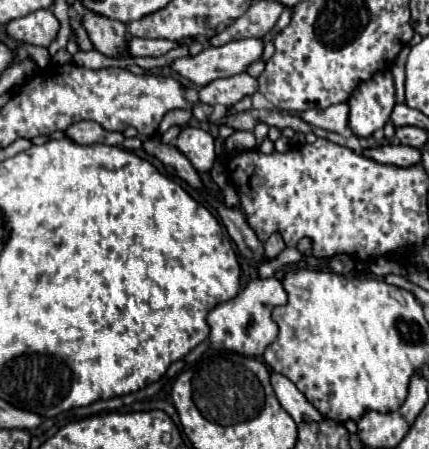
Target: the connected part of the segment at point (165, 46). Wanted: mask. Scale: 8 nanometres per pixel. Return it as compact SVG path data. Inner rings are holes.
M129 39L129 53L133 57L161 57L167 51L179 47L177 41L165 41L165 39Z

